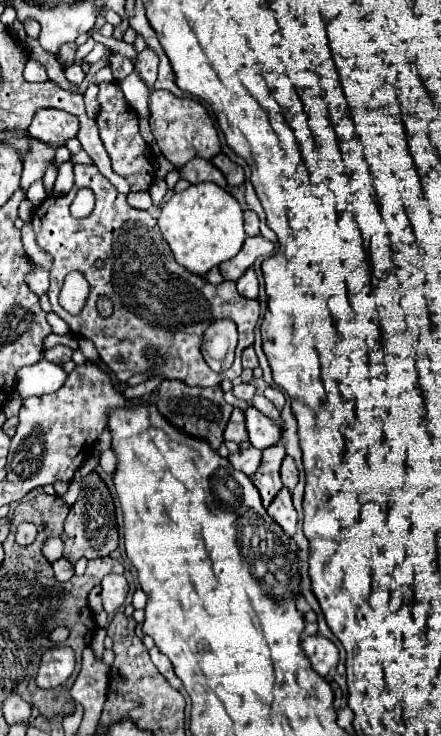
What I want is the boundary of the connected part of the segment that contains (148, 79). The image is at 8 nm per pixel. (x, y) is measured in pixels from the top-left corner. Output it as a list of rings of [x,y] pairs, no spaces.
[[[145,47],[139,55],[137,55],[137,71],[141,75],[141,79],[149,85],[149,89],[153,89],[155,81],[157,81],[157,63],[159,57],[155,55],[155,51],[151,51],[149,47]]]

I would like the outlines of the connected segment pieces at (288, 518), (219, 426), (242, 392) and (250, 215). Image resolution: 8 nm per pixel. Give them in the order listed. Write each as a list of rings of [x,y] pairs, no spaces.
[[[285,487],[279,491],[279,495],[275,495],[275,499],[269,503],[267,511],[269,511],[269,515],[287,531],[287,535],[295,535],[297,511],[295,511],[295,507],[293,507],[291,493],[289,493]]]
[[[163,381],[153,393],[151,401],[159,407],[159,411],[179,429],[193,437],[207,439],[213,449],[219,449],[223,443],[223,431],[231,417],[233,407],[223,399],[221,387],[189,387],[179,381]]]
[[[241,383],[237,386],[233,386],[232,392],[237,398],[248,403],[251,403],[256,394],[255,387],[249,383]]]
[[[245,211],[245,233],[247,235],[259,235],[259,217],[255,211]]]

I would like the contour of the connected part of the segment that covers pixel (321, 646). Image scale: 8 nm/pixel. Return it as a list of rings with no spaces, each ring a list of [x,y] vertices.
[[[303,635],[303,651],[311,661],[311,667],[325,677],[333,667],[337,667],[339,661],[339,651],[333,641],[329,641],[323,635]]]

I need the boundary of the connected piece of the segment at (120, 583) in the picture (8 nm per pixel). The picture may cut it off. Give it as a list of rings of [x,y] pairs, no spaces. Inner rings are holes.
[[[109,573],[109,575],[103,577],[101,587],[103,587],[101,597],[103,597],[103,607],[105,607],[105,611],[107,611],[107,613],[115,613],[115,611],[123,605],[125,597],[127,597],[127,591],[129,591],[129,585],[127,585],[125,577],[123,577],[123,575]]]

